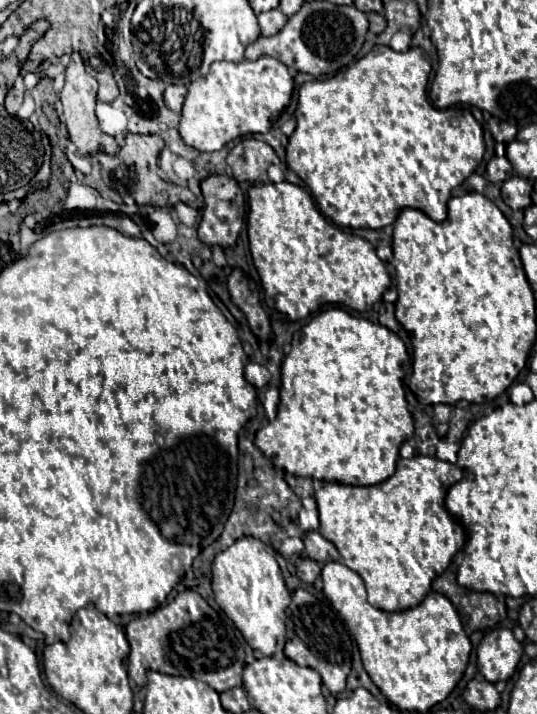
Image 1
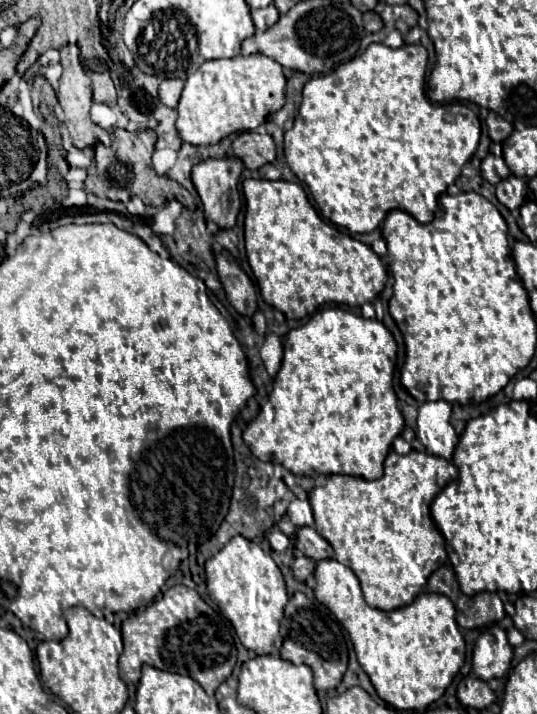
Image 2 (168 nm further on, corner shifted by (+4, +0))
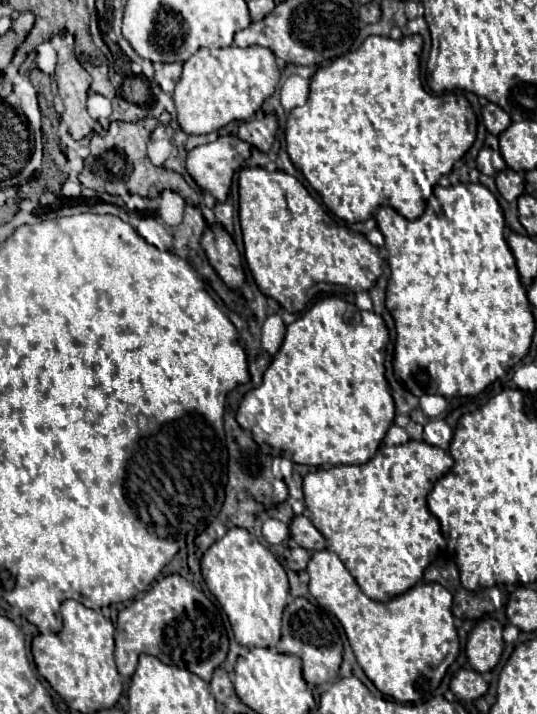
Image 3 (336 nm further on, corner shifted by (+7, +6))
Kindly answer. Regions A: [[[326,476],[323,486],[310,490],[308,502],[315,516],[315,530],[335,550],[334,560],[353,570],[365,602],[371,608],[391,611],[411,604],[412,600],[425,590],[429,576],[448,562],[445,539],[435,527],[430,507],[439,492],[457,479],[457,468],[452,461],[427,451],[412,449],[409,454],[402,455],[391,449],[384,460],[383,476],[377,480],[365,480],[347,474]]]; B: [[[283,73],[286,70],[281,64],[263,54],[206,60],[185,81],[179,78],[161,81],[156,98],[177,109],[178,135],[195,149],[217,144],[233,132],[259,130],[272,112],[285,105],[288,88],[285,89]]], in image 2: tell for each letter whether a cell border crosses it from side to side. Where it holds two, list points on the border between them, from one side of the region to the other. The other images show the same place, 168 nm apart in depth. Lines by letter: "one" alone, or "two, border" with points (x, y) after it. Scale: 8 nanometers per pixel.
A: one
B: two, border (184, 81), (180, 95), (176, 108)

